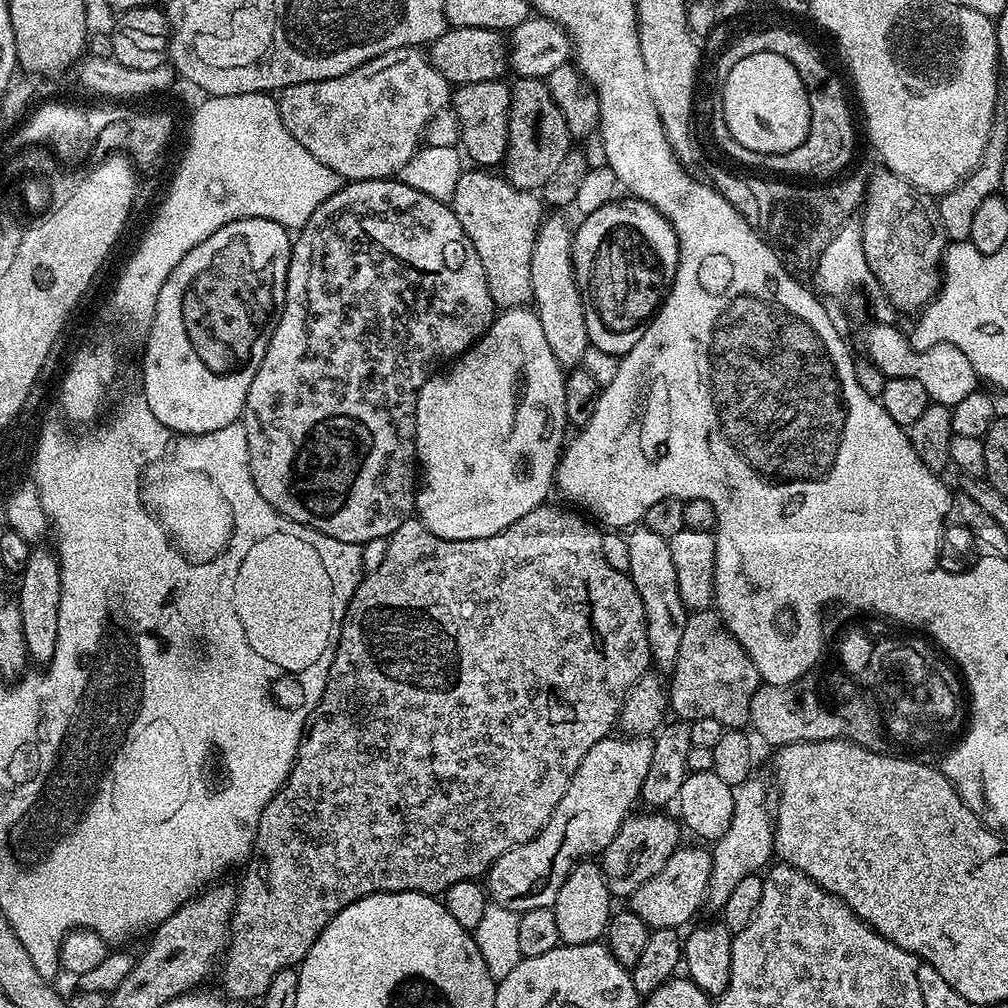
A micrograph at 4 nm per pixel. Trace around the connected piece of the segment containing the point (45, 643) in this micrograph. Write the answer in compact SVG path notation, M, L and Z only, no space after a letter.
M36 546L32 548L32 553L30 554L30 562L26 562L26 570L19 573L18 580L20 580L20 593L14 596L18 610L22 614L22 634L26 638L26 650L28 651L29 661L36 666L46 666L54 658L54 650L58 646L58 610L60 609L60 603L62 602L62 578L60 577L60 561L58 559L57 553L55 551L40 548L44 546Z

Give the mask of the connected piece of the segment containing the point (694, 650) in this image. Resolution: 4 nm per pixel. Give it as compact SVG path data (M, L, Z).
M701 608L693 611L686 622L686 630L682 634L682 646L678 646L678 658L670 673L668 684L668 703L679 719L691 722L698 718L718 718L724 720L732 708L732 700L747 702L761 686L758 666L750 662L750 654L742 650L740 643L728 633L728 628L720 618L720 613L712 608Z

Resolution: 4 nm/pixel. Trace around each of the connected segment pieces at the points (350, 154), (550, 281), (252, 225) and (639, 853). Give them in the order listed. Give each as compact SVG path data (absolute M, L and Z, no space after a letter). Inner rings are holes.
M419 47L395 48L386 54L370 58L362 66L338 78L302 82L279 93L278 103L282 122L322 166L330 166L345 181L383 180L399 173L422 144L430 118L438 110L449 107L450 85L428 60Z
M548 214L540 221L536 241L532 243L530 254L530 282L532 299L538 322L542 322L542 334L560 367L571 370L581 363L589 343L586 334L584 303L580 288L576 285L576 275L572 265L573 225L568 225L564 214Z
M242 218L214 230L210 238L198 242L194 250L170 270L170 278L162 282L162 290L158 290L158 302L152 315L152 323L147 325L148 341L144 344L144 392L143 400L150 406L150 414L162 422L170 430L179 432L181 436L201 436L210 434L214 430L222 430L222 426L230 426L237 423L243 417L244 403L246 402L246 390L250 390L250 382L254 382L254 374L262 362L262 354L266 354L266 346L276 329L276 323L280 321L280 311L284 305L286 294L286 274L290 264L293 237L289 229L284 228L278 222L270 222L266 218Z
M654 810L650 816L636 816L629 814L622 822L618 834L614 834L614 840L604 848L598 863L604 872L604 879L608 882L608 890L616 898L627 898L632 895L642 882L650 882L666 862L681 847L680 832L682 828L675 819L663 816L663 811Z

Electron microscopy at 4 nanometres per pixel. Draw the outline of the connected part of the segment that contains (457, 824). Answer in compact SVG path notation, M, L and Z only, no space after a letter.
M545 502L540 507L530 510L530 514L518 518L518 522L506 526L506 530L502 530L490 538L474 538L473 540L438 538L438 534L431 532L420 519L409 518L406 522L402 522L402 526L398 526L398 530L394 530L392 536L387 537L386 558L382 562L382 566L378 566L378 570L367 573L350 598L344 621L340 627L340 637L334 654L334 662L330 666L328 681L318 706L312 711L306 722L294 766L290 770L284 785L276 791L274 798L270 798L266 810L262 810L262 818L258 822L256 843L253 844L252 855L243 869L243 871L245 870L244 878L238 882L236 909L232 911L230 943L222 960L224 969L220 972L220 984L224 987L225 993L223 992L223 995L225 997L233 996L236 1000L259 1001L263 997L264 991L270 986L270 982L274 982L274 974L278 974L287 968L296 968L300 961L306 958L310 946L314 946L318 934L322 934L322 930L326 925L342 910L346 910L346 906L350 906L362 898L382 894L383 892L443 894L450 886L454 886L454 882L476 880L483 877L492 861L497 860L499 856L506 854L510 849L517 848L519 844L530 842L540 833L540 828L546 826L550 814L554 814L554 806L558 806L558 802L562 802L562 794L566 794L566 786L570 786L570 782L574 778L574 770L578 770L582 758L586 758L586 754L590 754L590 746L594 746L599 740L606 739L617 727L628 691L638 682L638 678L643 672L649 671L652 664L650 642L646 634L644 607L642 606L642 598L638 598L638 590L634 590L634 582L628 576L628 573L614 570L614 566L610 566L610 562L606 562L606 558L602 558L604 537L601 529L595 523L585 519L579 511L571 511L567 512L564 508L555 508L552 502Z

